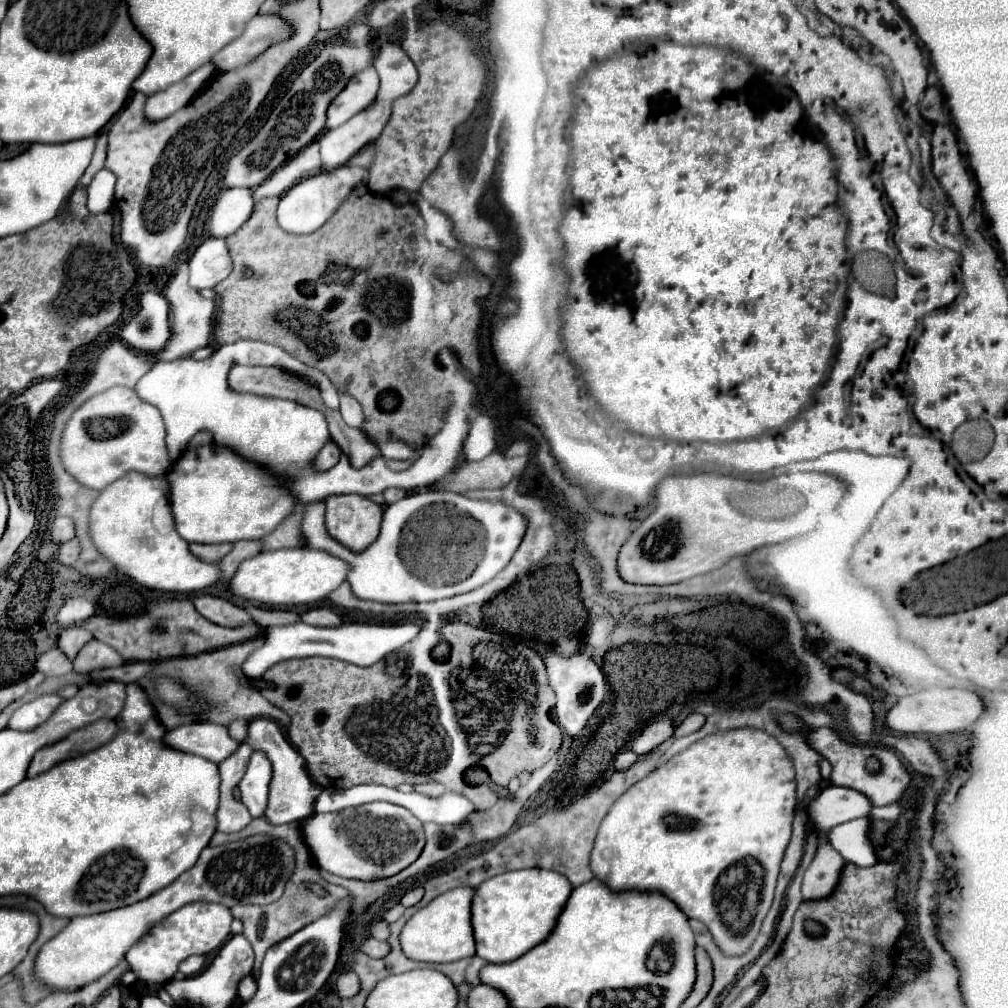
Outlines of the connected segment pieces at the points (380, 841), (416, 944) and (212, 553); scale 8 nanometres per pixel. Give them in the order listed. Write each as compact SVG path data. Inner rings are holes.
M371 802L337 814L313 814L303 820L301 828L319 868L337 876L347 872L343 878L379 880L395 876L411 866L425 846L423 822L407 808L389 802Z
M459 886L437 896L425 908L417 910L403 926L399 936L405 956L421 962L457 962L475 956L475 940L471 930L473 896L475 896L475 888Z
M191 544L189 550L197 556L203 558L205 562L219 562L223 556L231 552L233 544Z

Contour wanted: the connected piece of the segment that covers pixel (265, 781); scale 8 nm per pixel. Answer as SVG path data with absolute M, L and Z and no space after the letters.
M261 752L251 756L248 768L238 787L242 803L251 812L253 818L263 816L267 806L267 792L272 778L271 763Z

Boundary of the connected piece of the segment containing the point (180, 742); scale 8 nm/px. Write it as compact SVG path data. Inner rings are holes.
M213 722L183 724L175 730L169 730L165 734L165 742L175 750L203 756L215 764L223 762L239 748L239 740L231 738L229 728Z

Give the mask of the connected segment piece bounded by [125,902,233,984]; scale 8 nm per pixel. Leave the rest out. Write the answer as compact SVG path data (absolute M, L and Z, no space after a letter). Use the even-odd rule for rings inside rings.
M193 902L187 904L167 918L163 922L157 922L131 950L125 954L125 962L129 964L131 972L137 976L143 984L163 984L173 978L177 972L177 966L195 954L211 954L213 950L221 948L221 944L231 934L231 910L213 904L213 902Z

